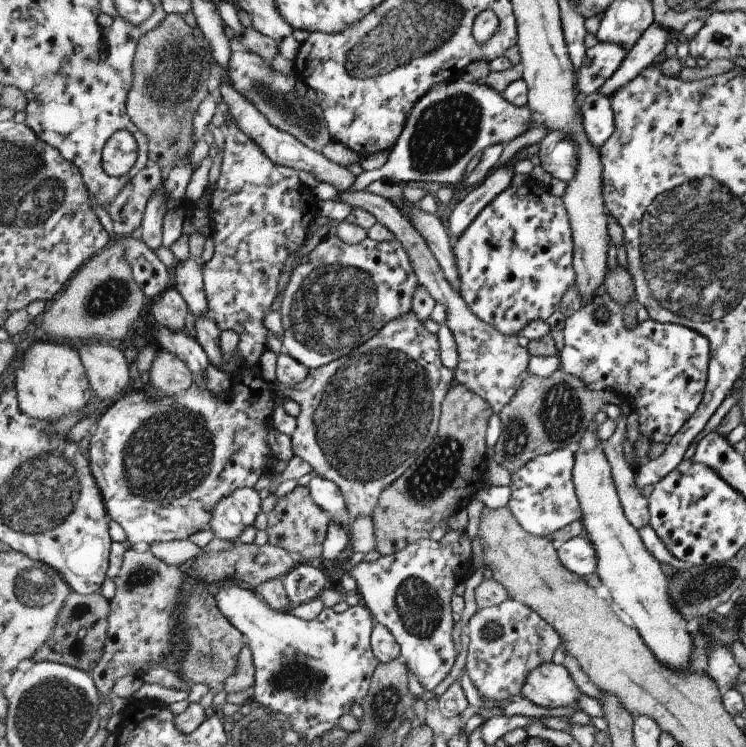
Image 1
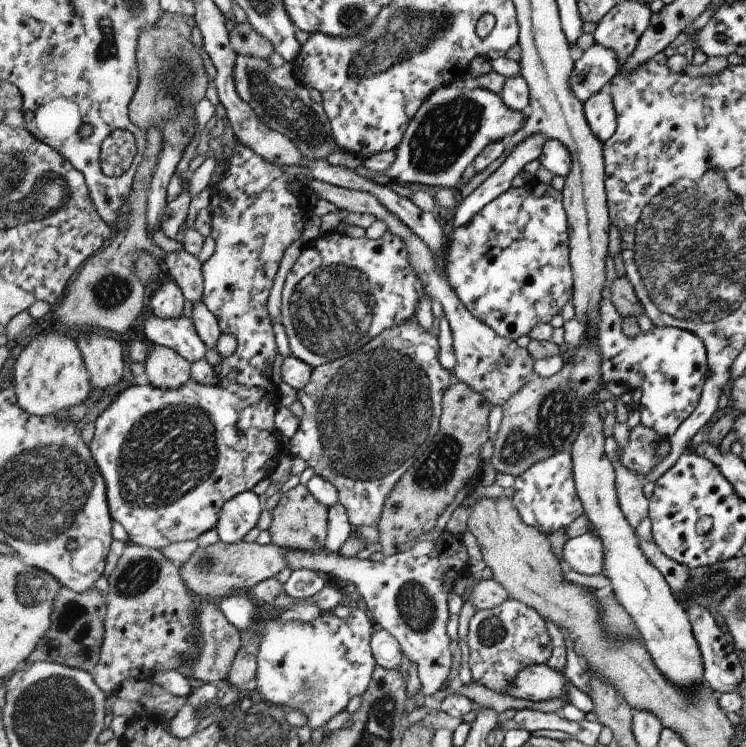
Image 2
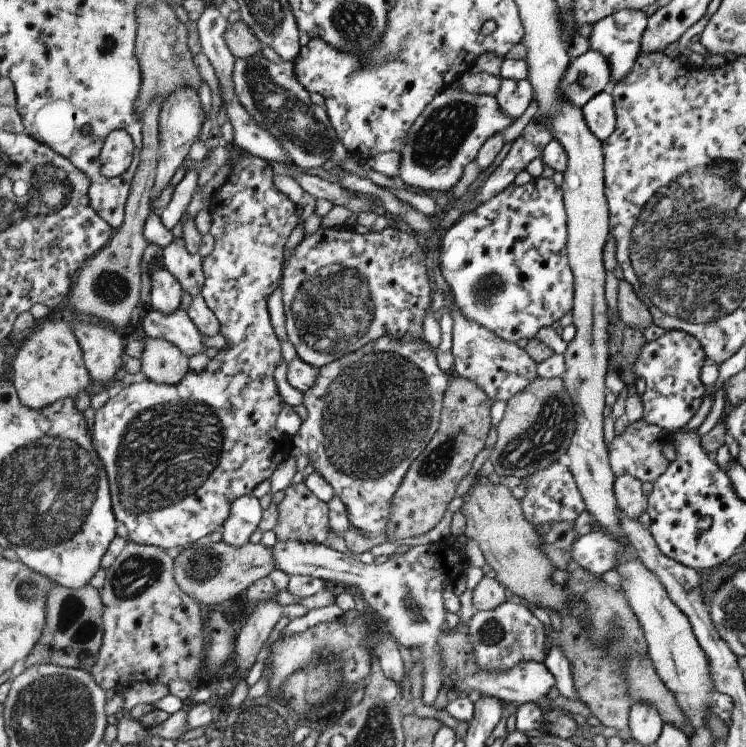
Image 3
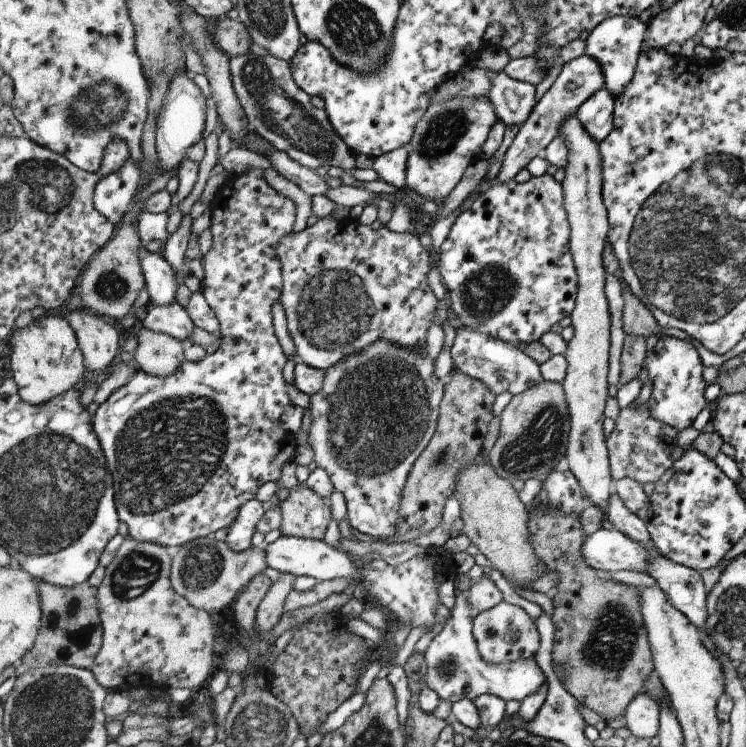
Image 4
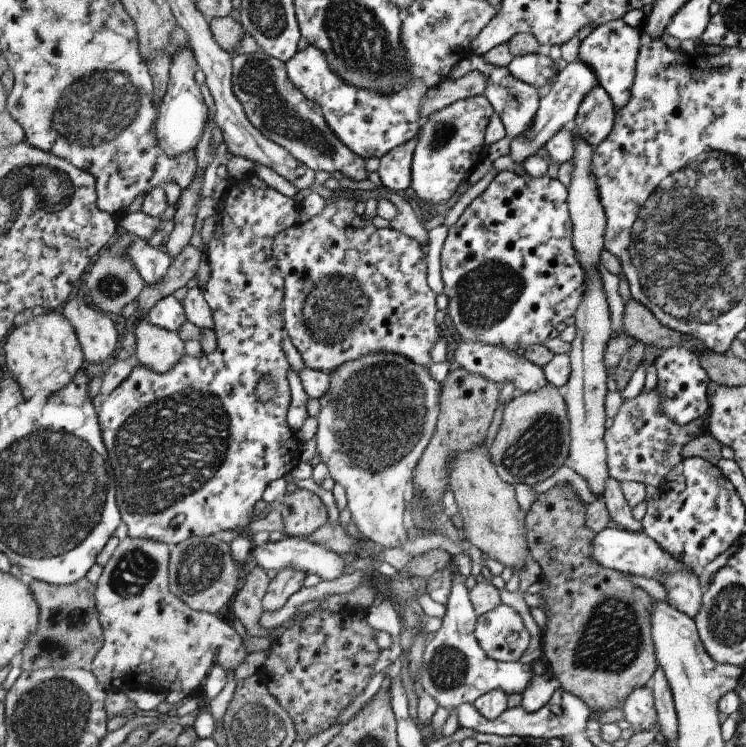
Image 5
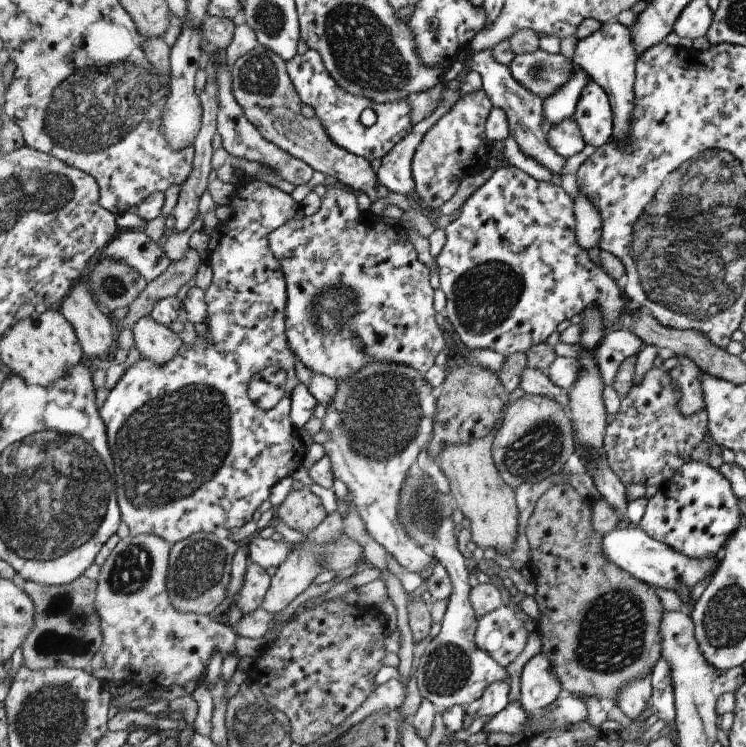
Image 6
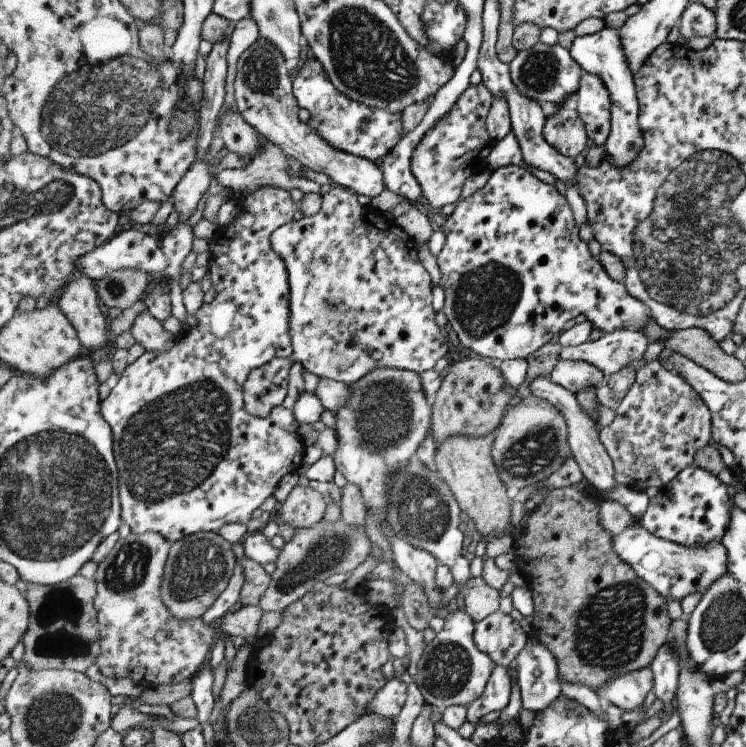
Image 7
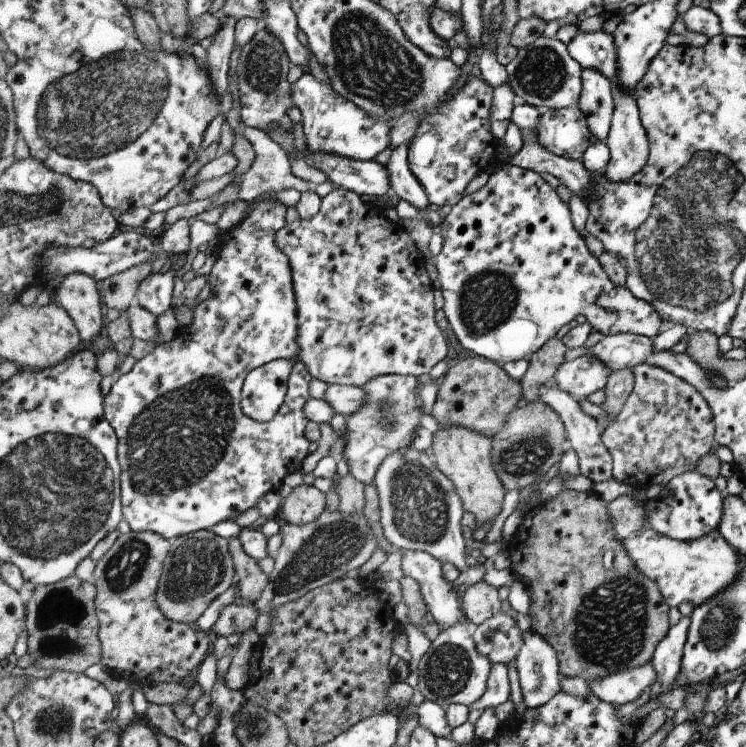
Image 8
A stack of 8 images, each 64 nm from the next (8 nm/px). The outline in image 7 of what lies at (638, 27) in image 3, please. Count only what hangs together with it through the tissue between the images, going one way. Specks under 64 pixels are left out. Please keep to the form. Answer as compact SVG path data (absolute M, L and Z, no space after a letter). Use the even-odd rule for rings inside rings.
M604 27L596 33L577 36L571 44L570 52L585 72L599 76L605 82L605 86L608 86L613 106L612 130L606 144L607 152L609 152L611 164L615 164L615 168L631 168L631 164L643 152L645 136L643 136L643 130L639 124L640 104L637 86L635 86L635 79L631 74L630 60L625 58L627 54L621 44L619 29Z

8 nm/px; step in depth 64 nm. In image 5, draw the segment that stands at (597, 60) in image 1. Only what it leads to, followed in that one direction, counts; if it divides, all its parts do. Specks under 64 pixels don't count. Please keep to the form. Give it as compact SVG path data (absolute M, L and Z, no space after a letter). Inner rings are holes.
M577 58L564 66L556 81L551 84L550 90L542 95L540 108L532 125L522 136L510 142L509 156L512 161L519 165L525 163L525 160L528 160L531 156L538 155L545 150L553 136L558 135L565 128L573 126L586 97L600 85L596 71L591 65L586 64L586 61Z

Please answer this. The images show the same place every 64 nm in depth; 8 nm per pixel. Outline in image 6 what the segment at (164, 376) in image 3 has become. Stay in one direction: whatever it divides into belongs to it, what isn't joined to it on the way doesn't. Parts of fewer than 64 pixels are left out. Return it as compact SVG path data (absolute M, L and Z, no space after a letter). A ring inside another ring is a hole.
M151 316L141 318L132 328L140 357L157 365L167 365L183 349L183 340L169 326L157 323Z

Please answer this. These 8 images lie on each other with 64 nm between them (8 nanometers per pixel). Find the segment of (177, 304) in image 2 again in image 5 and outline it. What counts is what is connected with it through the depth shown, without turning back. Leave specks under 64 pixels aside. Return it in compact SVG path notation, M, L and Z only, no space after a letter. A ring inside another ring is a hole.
M134 236L126 251L148 285L157 285L167 279L173 261L163 247L153 248L147 240Z

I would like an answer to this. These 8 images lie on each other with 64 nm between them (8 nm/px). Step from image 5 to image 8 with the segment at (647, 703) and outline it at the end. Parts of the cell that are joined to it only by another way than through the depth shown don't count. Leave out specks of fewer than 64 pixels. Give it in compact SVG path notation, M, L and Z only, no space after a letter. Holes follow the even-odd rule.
M650 662L641 664L639 668L629 668L611 674L607 678L599 680L589 680L587 682L589 689L609 704L629 704L635 702L647 688L651 688L657 680L655 666Z

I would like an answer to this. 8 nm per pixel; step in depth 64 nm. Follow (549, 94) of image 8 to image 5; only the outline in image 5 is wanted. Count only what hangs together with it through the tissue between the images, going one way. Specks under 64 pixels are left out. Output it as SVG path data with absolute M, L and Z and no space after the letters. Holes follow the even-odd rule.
M535 53L515 57L508 70L516 80L528 83L544 93L543 88L547 86L547 82L554 77L553 84L562 68L558 66L555 73L555 62L549 56Z

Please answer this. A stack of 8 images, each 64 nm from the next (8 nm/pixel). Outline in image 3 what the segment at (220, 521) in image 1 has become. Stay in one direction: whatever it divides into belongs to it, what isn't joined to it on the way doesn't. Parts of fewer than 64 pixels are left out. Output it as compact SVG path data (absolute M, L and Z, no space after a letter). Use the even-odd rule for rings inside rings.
M243 496L233 502L231 516L223 524L222 540L233 548L247 546L263 518L261 500L255 496Z

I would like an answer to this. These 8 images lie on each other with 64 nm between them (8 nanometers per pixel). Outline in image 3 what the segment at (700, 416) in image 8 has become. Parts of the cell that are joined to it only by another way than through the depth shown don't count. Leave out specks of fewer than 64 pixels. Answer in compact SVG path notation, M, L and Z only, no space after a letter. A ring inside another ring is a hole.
M642 417L629 423L624 430L614 435L610 449L611 468L617 476L630 474L643 482L655 482L670 467L671 462L663 456L663 446L674 444L675 434L657 424L649 424Z

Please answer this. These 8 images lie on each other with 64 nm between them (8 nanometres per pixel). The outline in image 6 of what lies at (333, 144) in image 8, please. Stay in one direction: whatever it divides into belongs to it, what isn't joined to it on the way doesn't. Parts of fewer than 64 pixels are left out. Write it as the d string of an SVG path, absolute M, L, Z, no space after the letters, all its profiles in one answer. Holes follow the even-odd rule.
M314 49L307 50L302 56L296 55L291 61L286 62L286 66L288 76L307 109L321 120L322 126L339 147L349 150L356 156L364 157L367 161L382 160L407 139L416 126L413 121L411 98L409 101L404 99L395 103L377 103L344 90L327 71L322 55ZM367 108L372 109L377 117L375 124L369 128L361 122L361 114Z

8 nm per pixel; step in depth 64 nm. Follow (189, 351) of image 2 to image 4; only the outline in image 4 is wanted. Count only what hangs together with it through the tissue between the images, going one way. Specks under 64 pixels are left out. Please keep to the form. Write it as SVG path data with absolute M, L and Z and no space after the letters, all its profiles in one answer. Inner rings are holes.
M181 304L163 307L152 306L144 318L143 326L157 333L166 333L181 343L191 342L191 332L195 326L186 308Z

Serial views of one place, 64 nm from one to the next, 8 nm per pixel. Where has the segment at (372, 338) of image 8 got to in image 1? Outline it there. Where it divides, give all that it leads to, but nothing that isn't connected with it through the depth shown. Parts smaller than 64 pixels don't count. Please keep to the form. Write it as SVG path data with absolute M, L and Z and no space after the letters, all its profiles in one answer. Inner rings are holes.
M334 233L325 236L314 250L300 260L286 286L280 308L284 355L290 355L309 370L350 356L389 322L411 312L413 294L419 285L410 254L397 238L392 242L377 242L367 238L360 244L349 245Z

